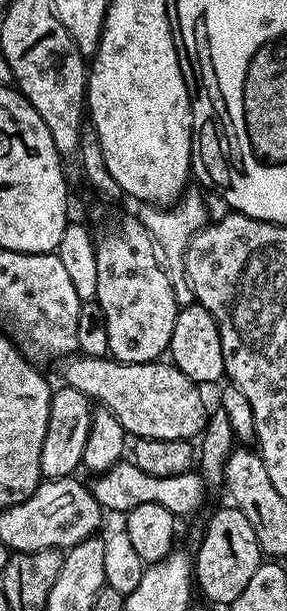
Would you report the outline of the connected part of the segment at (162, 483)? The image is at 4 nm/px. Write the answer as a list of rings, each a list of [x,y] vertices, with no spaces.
[[[125,459],[107,469],[105,473],[99,474],[93,481],[96,482],[91,482],[90,488],[101,510],[108,512],[109,509],[110,512],[120,515],[127,515],[134,507],[142,507],[142,503],[158,503],[166,507],[166,511],[176,514],[177,518],[184,519],[187,513],[192,513],[204,505],[206,486],[204,478],[196,471],[169,477],[146,475],[146,471],[133,465],[131,460]]]

